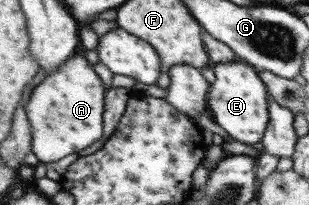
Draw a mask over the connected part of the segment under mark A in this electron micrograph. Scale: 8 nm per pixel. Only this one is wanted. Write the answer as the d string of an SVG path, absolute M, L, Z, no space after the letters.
M73 56L52 71L30 95L26 105L32 127L32 153L47 165L86 149L102 137L104 85L85 57Z

